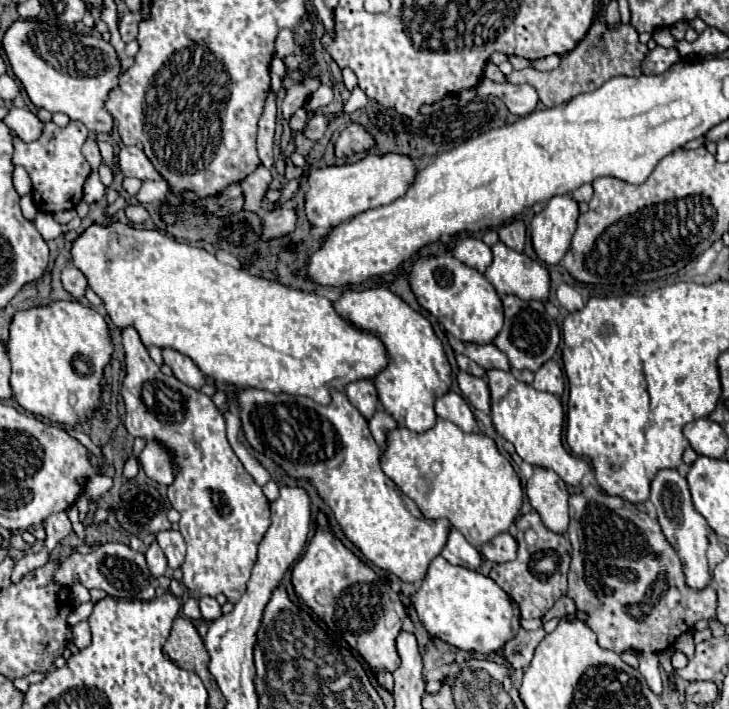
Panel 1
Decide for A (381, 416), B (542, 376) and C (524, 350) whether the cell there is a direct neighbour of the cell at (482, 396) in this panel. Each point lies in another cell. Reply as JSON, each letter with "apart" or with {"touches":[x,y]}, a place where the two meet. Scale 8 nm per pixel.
{"A":"apart","B":"apart","C":"apart"}

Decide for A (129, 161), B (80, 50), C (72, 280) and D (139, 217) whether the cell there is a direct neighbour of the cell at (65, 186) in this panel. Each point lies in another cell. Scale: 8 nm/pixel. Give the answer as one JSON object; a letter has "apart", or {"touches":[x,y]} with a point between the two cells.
{"A":"apart","B":{"touches":[83,124]},"C":"apart","D":"apart"}

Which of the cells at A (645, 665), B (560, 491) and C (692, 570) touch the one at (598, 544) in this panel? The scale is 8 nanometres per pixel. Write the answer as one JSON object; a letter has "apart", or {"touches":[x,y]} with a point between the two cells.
{"A":{"touches":[648,652]},"B":{"touches":[568,514]},"C":{"touches":[678,557]}}

